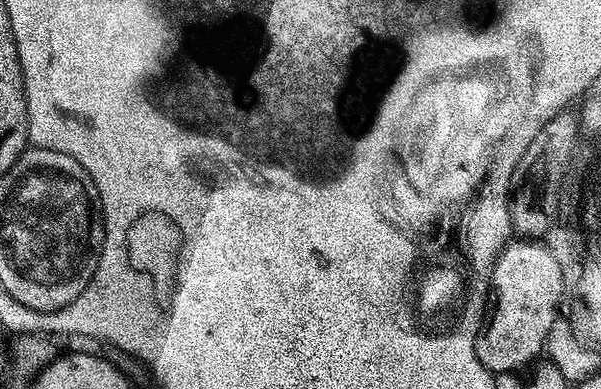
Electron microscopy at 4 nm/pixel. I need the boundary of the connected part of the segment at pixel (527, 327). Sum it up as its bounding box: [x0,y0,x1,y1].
[476,242,560,373]

